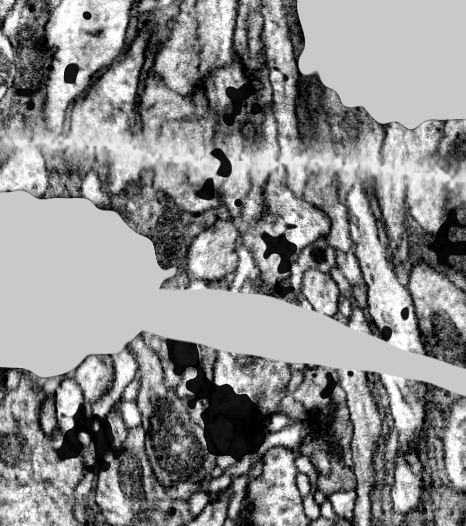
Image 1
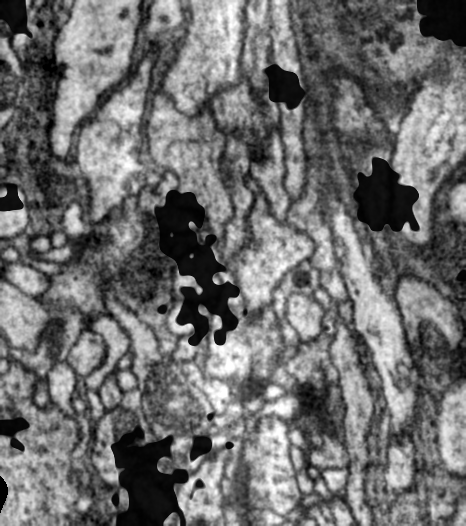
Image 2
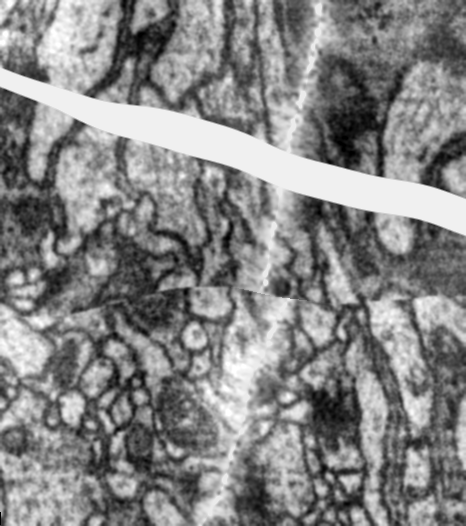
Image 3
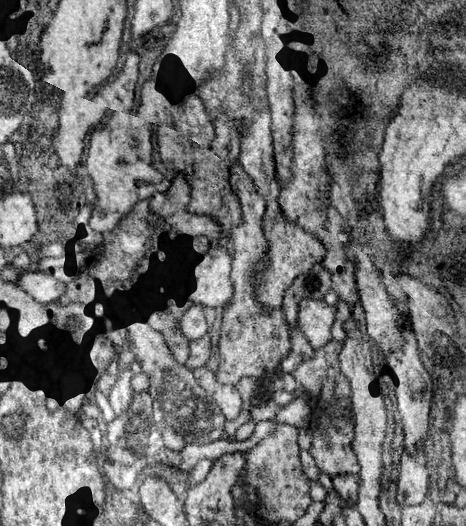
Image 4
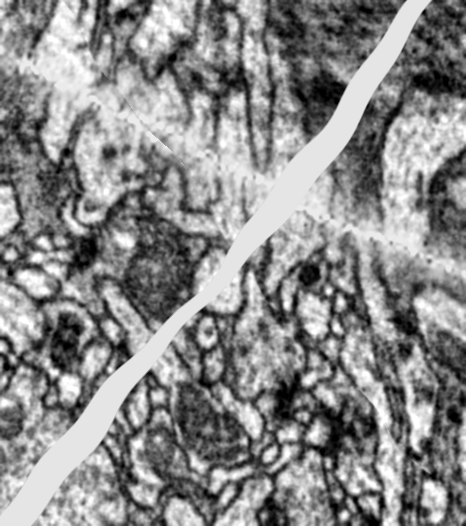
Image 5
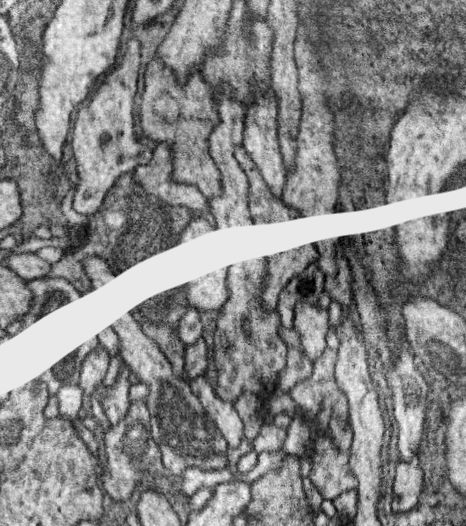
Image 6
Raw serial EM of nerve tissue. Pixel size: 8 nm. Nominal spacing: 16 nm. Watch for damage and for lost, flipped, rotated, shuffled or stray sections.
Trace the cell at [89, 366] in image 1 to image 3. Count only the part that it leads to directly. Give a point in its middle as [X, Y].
[99, 374]

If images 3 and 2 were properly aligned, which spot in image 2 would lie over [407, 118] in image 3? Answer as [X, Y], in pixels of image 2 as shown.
[417, 142]

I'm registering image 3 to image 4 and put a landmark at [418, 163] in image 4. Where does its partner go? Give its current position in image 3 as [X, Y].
[419, 146]

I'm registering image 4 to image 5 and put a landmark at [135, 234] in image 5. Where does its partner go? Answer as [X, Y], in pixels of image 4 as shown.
[142, 237]

